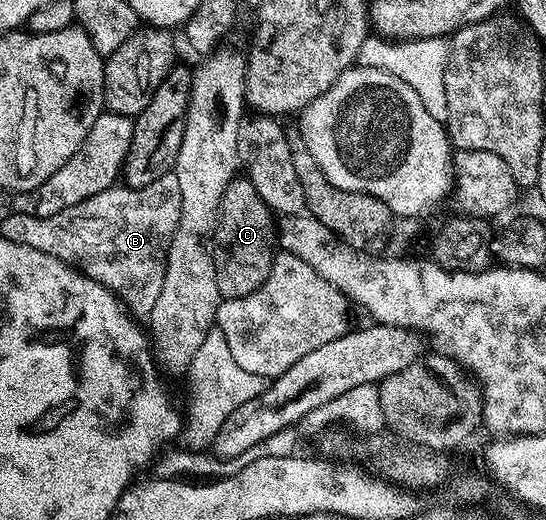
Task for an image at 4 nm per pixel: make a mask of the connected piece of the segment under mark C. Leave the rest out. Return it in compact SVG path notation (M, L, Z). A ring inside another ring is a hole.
M234 176L223 192L221 203L217 205L217 220L211 231L211 253L215 264L215 284L222 299L246 298L263 285L271 272L275 257L275 215L259 192L255 192L255 184L251 184L248 176Z

